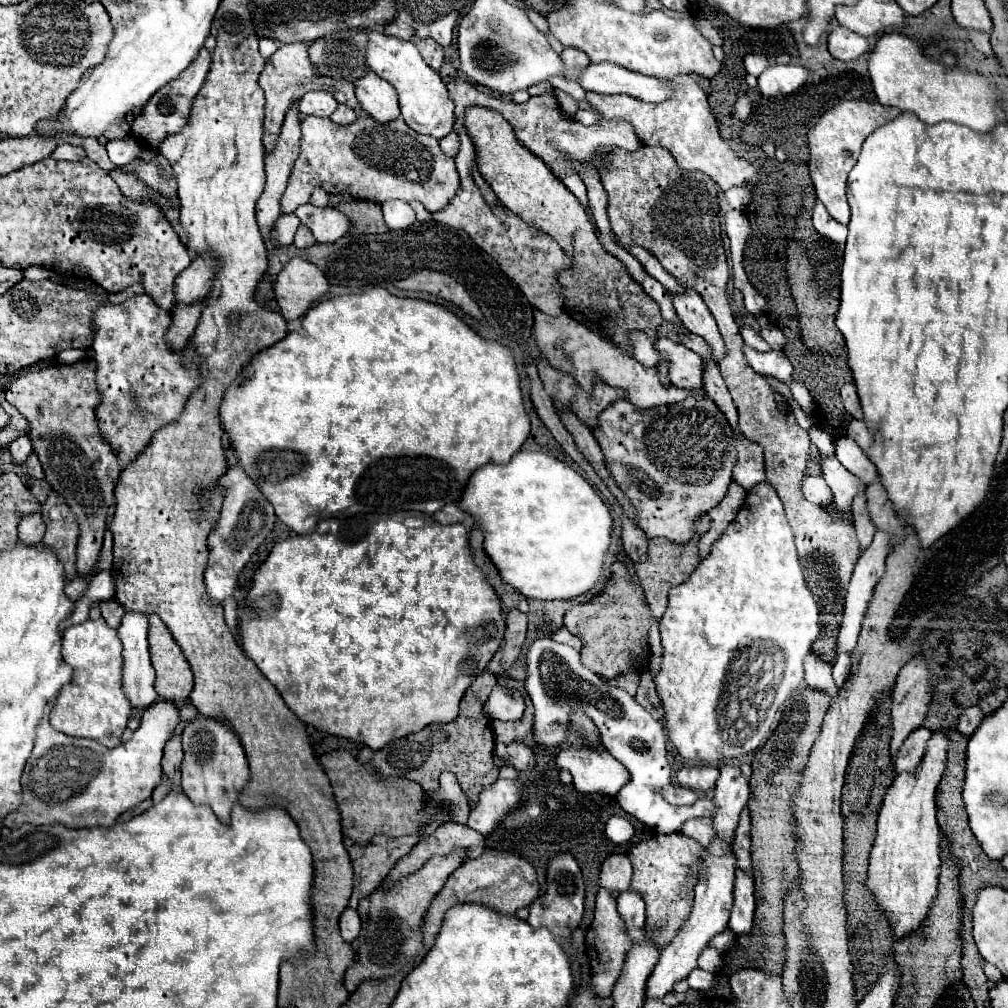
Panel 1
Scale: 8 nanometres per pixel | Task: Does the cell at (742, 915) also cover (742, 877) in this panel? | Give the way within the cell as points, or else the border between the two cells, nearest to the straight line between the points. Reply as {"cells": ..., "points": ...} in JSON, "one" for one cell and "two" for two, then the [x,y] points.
{"cells":"one","points":[[742,904]]}

